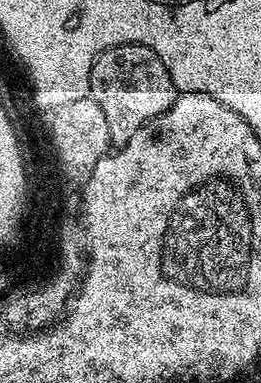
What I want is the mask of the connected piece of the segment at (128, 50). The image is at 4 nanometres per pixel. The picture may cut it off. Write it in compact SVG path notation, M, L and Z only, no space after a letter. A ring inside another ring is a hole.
M122 44L105 49L93 62L89 86L93 102L101 106L105 122L109 122L109 134L115 146L129 142L137 130L165 114L165 110L173 106L177 95L175 84L161 58L157 58L149 46L140 44Z

